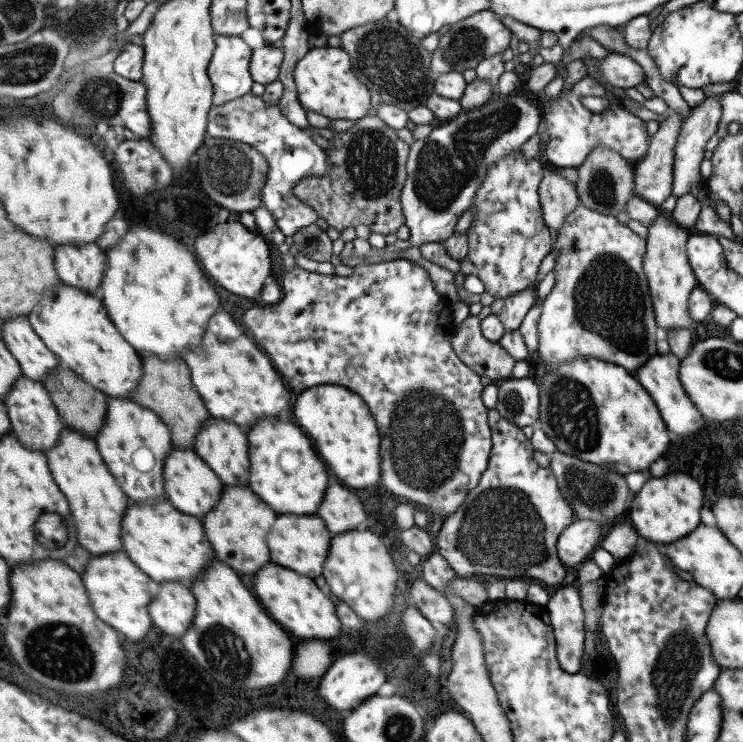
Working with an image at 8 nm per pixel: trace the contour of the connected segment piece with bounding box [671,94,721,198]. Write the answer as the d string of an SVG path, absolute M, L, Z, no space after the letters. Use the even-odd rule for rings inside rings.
M720 94L704 95L699 105L690 108L690 113L683 119L673 145L673 183L671 183L671 196L679 198L683 194L689 194L689 190L697 184L703 183L700 178L699 166L703 159L705 142L716 131L720 122L721 100Z

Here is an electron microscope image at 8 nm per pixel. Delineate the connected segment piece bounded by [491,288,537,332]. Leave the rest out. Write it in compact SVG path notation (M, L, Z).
M531 288L513 294L509 298L497 298L491 304L491 308L492 313L497 314L503 322L506 332L516 332L521 329L523 320L536 302L535 292Z

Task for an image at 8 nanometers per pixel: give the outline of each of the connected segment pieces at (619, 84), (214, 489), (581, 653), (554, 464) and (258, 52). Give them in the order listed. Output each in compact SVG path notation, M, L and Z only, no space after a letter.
M611 52L609 57L599 61L599 82L605 86L610 84L615 88L626 89L644 81L641 64L626 55Z
M176 447L166 461L165 490L169 500L185 514L201 519L217 508L225 484L208 465L195 449L181 450Z
M578 585L561 586L545 606L558 642L558 658L563 670L575 674L586 655L586 613Z
M557 450L552 453L550 469L557 477L567 501L571 503L571 508L575 509L575 516L578 519L591 519L599 521L603 526L608 526L615 520L615 516L619 516L629 506L631 498L627 498L625 480L617 472L611 472L611 468L585 462Z
M265 45L255 49L250 64L250 71L254 81L266 87L268 84L279 80L284 60L284 48Z

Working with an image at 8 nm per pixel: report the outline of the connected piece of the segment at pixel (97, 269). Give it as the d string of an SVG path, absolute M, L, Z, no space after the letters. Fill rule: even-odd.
M95 242L57 244L55 262L63 283L100 296L107 270L107 252Z

